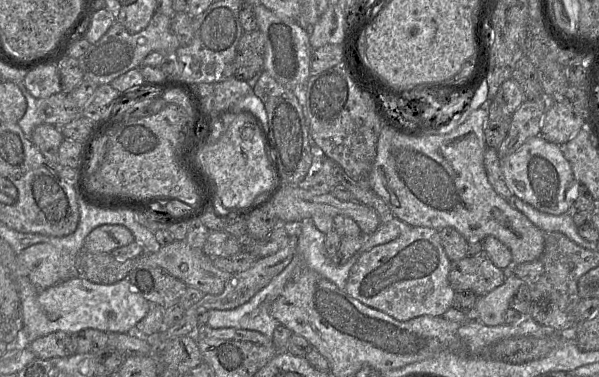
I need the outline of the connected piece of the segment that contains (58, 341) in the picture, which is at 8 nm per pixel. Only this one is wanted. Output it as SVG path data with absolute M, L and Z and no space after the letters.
M57 331L35 339L29 348L40 359L68 357L76 353L76 336Z

